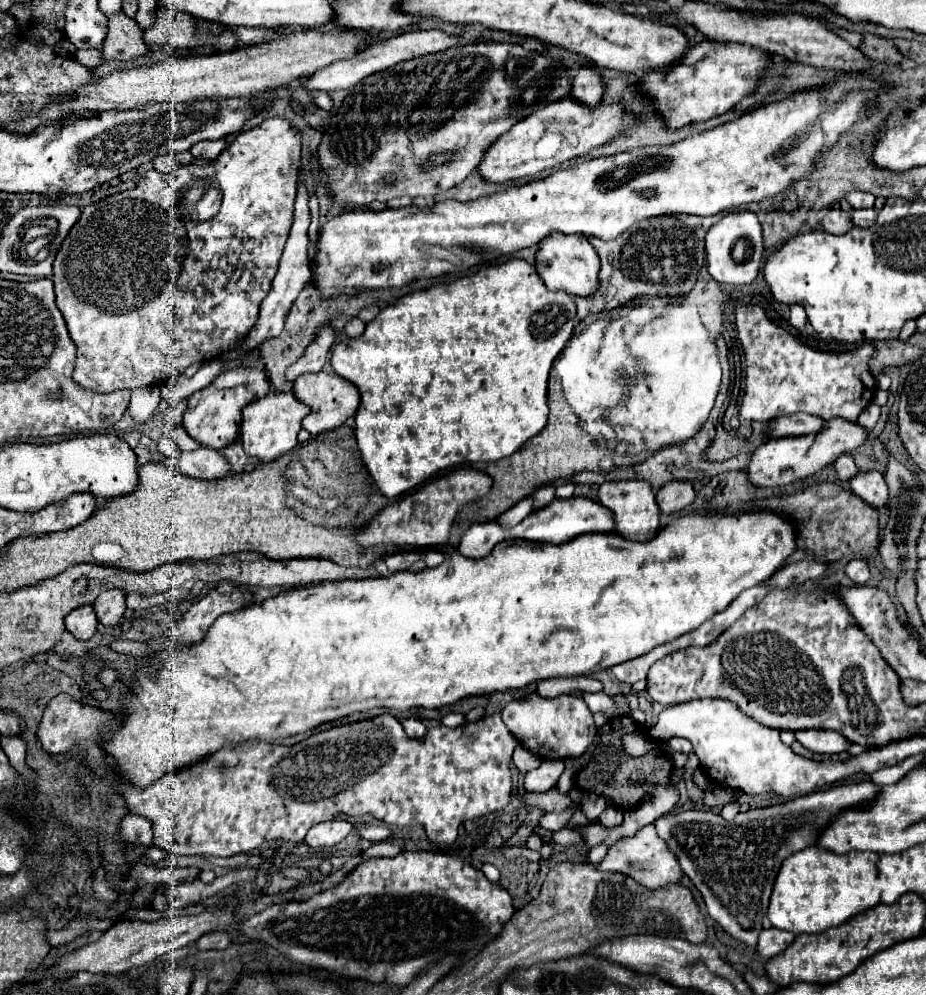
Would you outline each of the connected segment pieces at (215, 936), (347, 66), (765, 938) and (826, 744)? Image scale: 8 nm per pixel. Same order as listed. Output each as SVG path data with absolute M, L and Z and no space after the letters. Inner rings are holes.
M207 933L197 939L197 949L225 949L231 943L229 933Z
M439 29L397 33L397 35L393 35L393 37L385 39L385 41L377 41L377 43L367 45L367 49L361 51L359 55L355 55L353 59L337 61L331 67L327 67L323 73L315 73L309 79L307 87L309 89L323 89L323 91L331 91L331 89L351 89L353 85L357 85L361 79L365 79L371 73L391 69L393 65L397 65L401 61L409 61L409 59L415 59L415 57L423 57L423 55L429 55L429 53L443 51L443 49L453 49L457 45L465 45L465 39L459 37L459 35L447 35L447 33L439 31ZM331 73L333 73L333 79L331 79Z
M767 929L759 935L759 943L757 943L757 951L761 957L765 959L773 959L775 955L783 953L791 943L793 943L795 935L789 931L781 931L781 929Z
M807 729L807 731L797 731L795 733L797 741L815 751L815 753L841 753L847 751L851 747L849 741L845 741L845 737L841 737L841 733L833 733L833 731L825 731L825 729Z

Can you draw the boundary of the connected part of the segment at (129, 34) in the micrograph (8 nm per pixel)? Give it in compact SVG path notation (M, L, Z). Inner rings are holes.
M123 11L107 15L109 33L103 41L103 55L105 59L135 59L147 53L143 31L139 29L137 21L127 17Z

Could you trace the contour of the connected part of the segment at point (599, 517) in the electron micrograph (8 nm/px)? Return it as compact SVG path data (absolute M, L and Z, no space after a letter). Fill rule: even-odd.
M571 497L571 499L555 499L547 507L539 509L539 523L537 523L537 541L539 543L553 543L563 545L577 535L597 531L597 533L611 533L615 527L613 515L609 509L605 509L601 503L587 499L587 497ZM555 529L555 531L553 531Z

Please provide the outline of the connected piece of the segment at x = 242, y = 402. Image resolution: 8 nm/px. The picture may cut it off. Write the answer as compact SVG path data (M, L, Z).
M249 367L229 369L229 371L221 373L211 385L207 385L201 391L195 391L189 397L189 405L183 415L183 427L189 433L189 437L195 439L197 443L201 443L209 449L221 451L223 447L235 443L235 439L239 435L239 427L241 427L243 407L259 397L265 397L269 391L271 391L271 385L269 385L265 371L249 369Z

